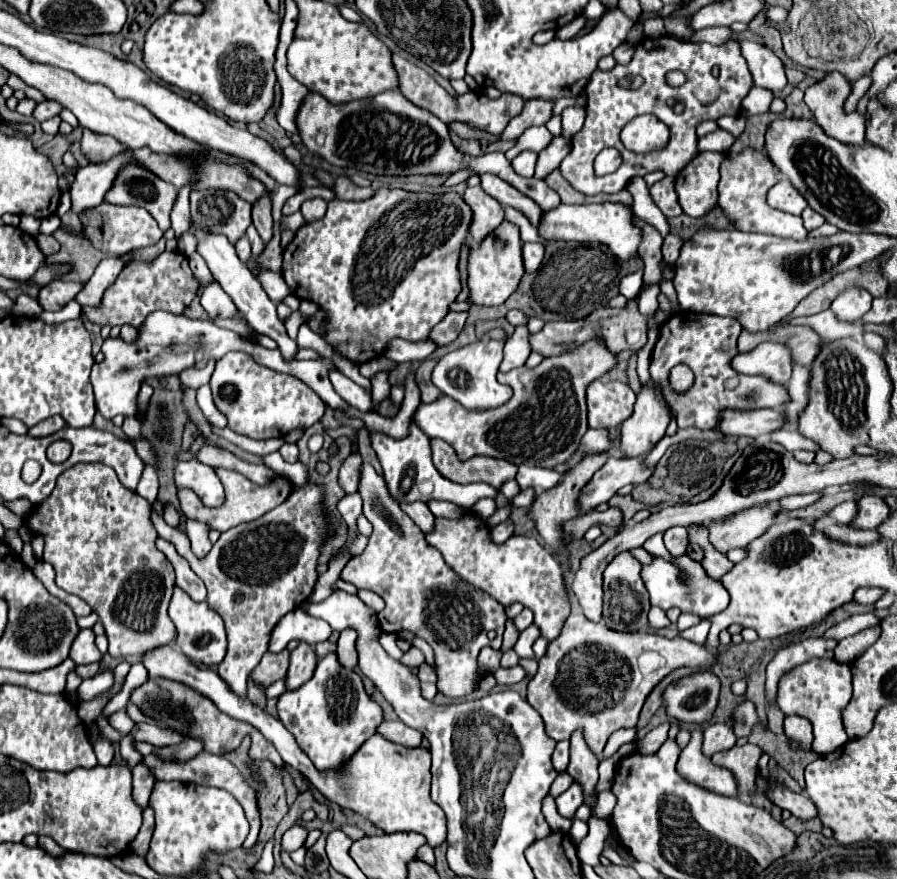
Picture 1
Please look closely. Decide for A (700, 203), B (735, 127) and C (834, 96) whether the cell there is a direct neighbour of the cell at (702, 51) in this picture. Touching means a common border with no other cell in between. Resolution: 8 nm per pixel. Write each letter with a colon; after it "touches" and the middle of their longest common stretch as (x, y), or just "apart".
A: touches (686, 163)
B: touches (727, 114)
C: apart

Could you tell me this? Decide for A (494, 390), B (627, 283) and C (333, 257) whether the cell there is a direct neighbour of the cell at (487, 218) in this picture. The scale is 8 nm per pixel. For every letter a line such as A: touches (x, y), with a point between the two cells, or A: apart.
A: apart
B: apart
C: touches (470, 217)

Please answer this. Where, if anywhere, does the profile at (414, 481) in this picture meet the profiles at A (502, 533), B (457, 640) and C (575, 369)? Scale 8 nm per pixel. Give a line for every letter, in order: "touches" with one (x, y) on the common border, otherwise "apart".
A: apart
B: touches (389, 490)
C: touches (421, 428)

